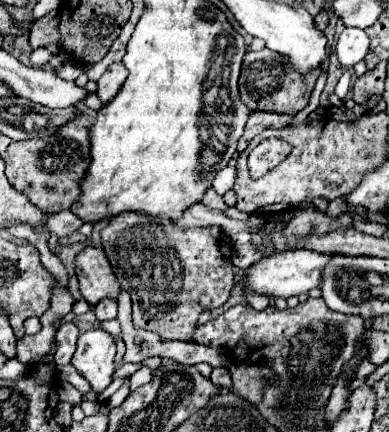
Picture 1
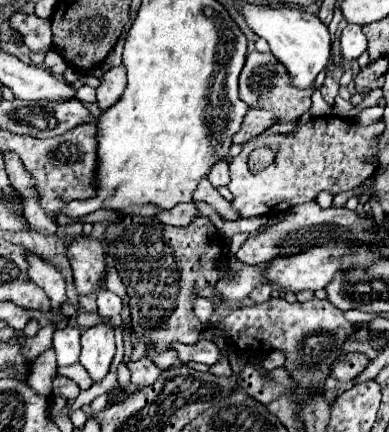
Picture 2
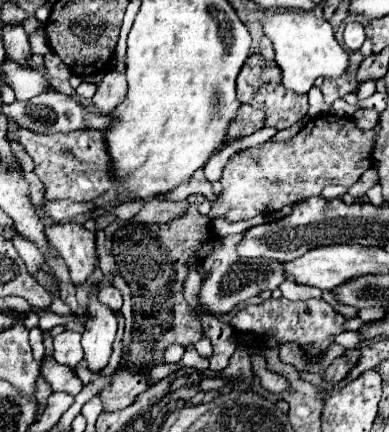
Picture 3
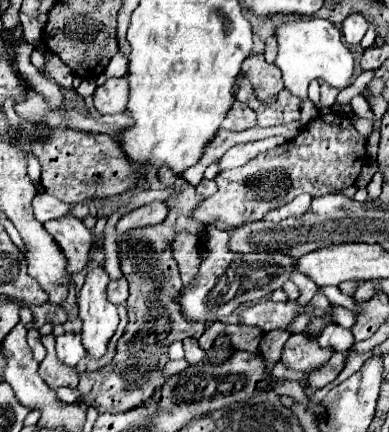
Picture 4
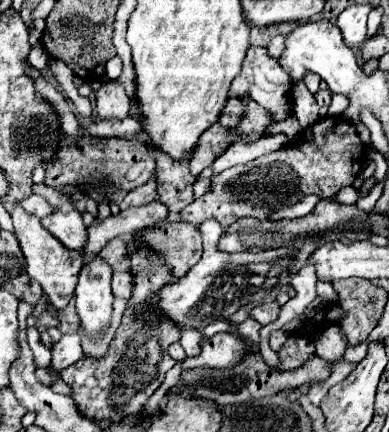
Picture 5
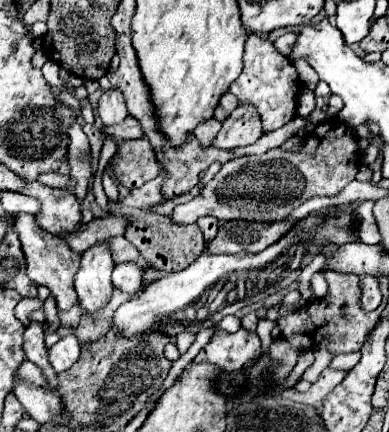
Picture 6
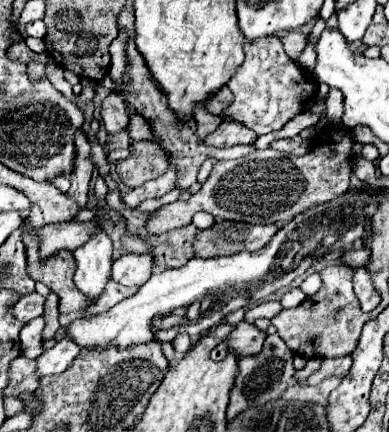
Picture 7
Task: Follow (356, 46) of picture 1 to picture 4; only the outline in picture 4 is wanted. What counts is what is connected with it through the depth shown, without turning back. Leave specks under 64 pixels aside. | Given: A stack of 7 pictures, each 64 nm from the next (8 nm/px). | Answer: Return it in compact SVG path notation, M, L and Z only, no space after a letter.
M362 12L348 14L344 18L344 22L342 22L342 34L344 34L346 44L358 46L360 40L364 38L364 34L366 34L366 28L368 28L368 22L366 22L366 18L364 18Z

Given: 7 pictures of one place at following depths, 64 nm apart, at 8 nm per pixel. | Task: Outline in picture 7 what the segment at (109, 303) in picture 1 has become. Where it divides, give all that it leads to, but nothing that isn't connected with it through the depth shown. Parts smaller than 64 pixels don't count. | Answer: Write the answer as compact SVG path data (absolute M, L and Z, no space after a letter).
M124 254L112 264L112 278L124 286L142 286L152 276L152 256L142 254Z

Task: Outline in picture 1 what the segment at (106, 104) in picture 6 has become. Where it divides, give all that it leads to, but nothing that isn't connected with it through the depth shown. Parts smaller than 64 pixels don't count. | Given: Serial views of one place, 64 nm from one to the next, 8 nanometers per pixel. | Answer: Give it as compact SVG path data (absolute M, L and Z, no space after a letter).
M122 62L118 64L112 64L104 74L102 78L98 80L98 98L102 100L102 104L106 106L108 102L114 100L114 96L120 92L122 84L126 82L126 76L128 76L128 70L124 68Z

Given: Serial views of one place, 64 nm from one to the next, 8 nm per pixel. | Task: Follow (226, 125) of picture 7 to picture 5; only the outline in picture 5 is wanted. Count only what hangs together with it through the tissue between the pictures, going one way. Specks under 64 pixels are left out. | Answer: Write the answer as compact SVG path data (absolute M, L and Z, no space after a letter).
M242 98L246 104L248 104L248 112L244 116L244 120L240 122L240 126L234 126L230 128L230 136L234 140L244 140L244 142L254 142L258 140L264 130L268 128L270 124L270 114L260 108L254 100L248 100L248 98Z

